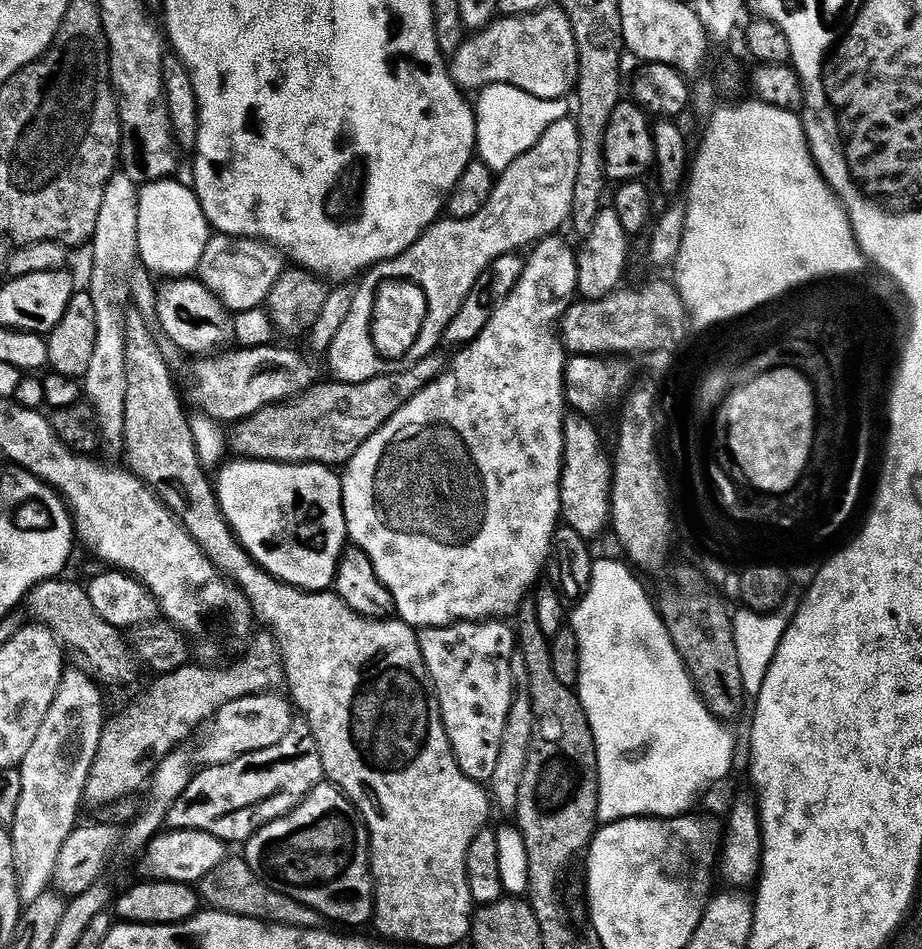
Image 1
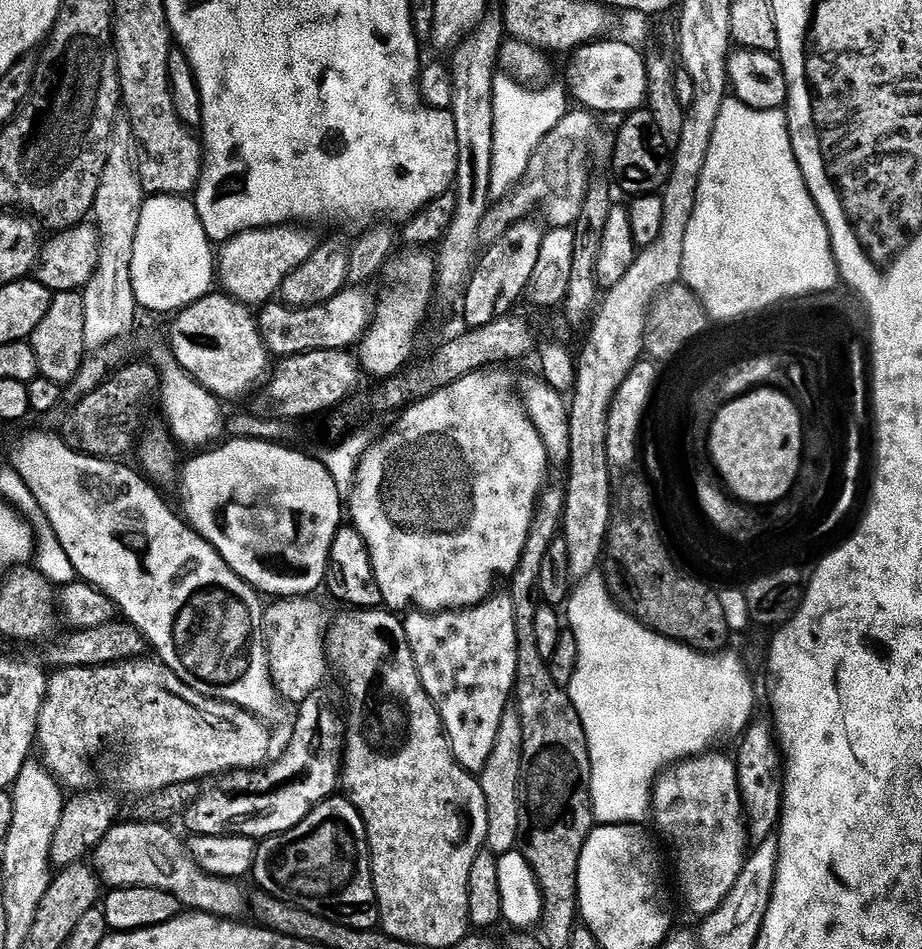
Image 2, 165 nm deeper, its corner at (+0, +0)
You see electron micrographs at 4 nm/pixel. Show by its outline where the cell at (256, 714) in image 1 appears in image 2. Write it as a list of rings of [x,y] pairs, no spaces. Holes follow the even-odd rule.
[[[137,658],[98,668],[61,668],[51,673],[34,736],[38,748],[44,751],[43,767],[65,789],[73,788],[71,791],[79,794],[107,786],[117,793],[129,792],[132,798],[139,798],[175,783],[200,782],[203,776],[256,770],[269,763],[268,751],[272,748],[269,729],[251,712],[198,694],[159,659],[148,659]]]

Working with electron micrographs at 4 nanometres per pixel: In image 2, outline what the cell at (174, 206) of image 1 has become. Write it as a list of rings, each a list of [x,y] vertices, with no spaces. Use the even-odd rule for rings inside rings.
[[[148,196],[142,206],[142,218],[138,218],[138,234],[134,238],[134,258],[130,262],[130,274],[134,274],[132,285],[134,292],[138,292],[137,305],[141,309],[152,306],[152,314],[162,312],[175,314],[193,304],[195,300],[209,295],[213,291],[217,272],[214,244],[209,240],[206,230],[202,230],[202,222],[198,218],[195,203],[182,196]]]

